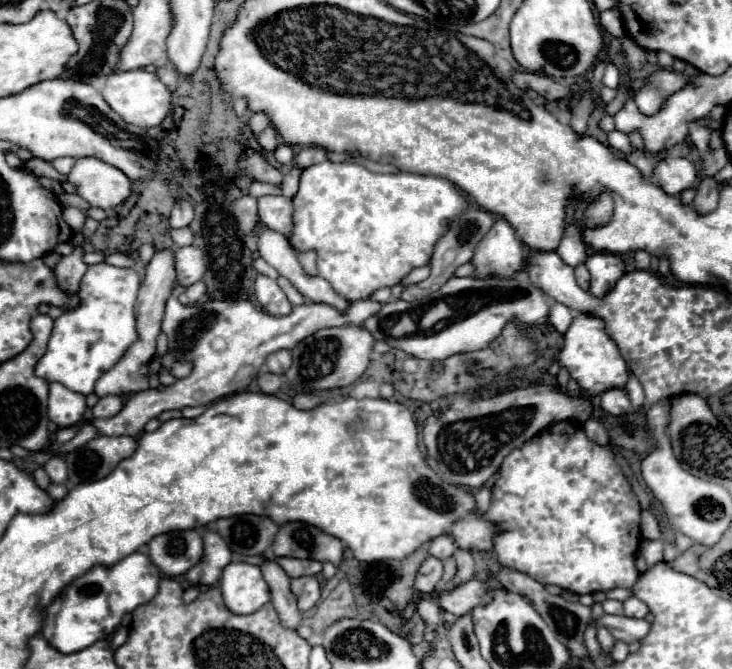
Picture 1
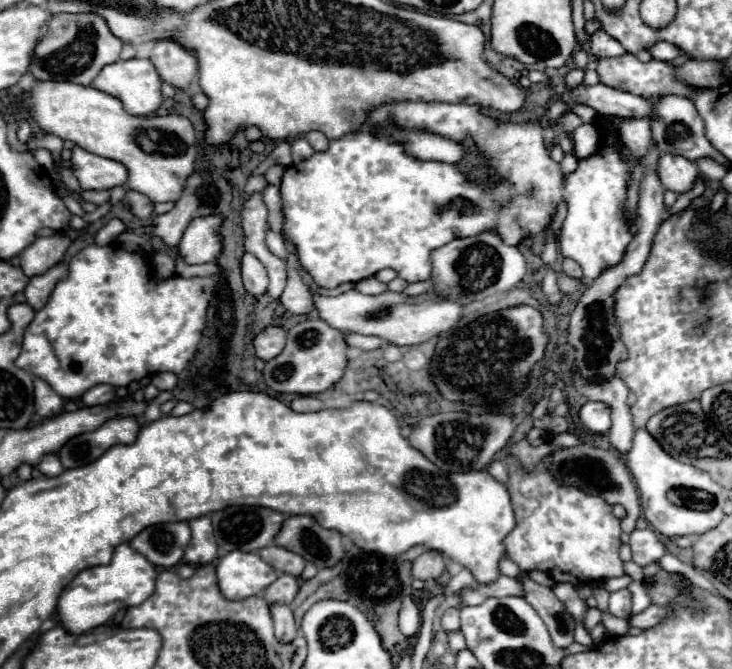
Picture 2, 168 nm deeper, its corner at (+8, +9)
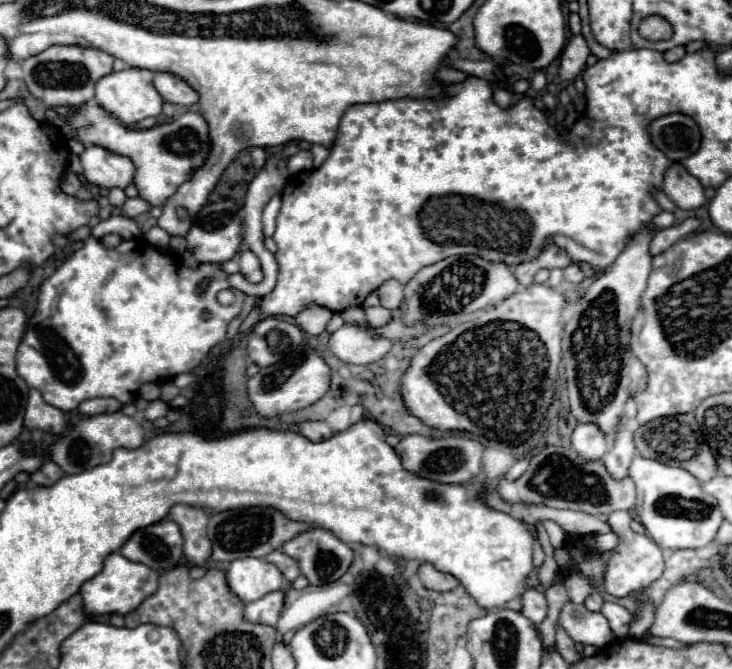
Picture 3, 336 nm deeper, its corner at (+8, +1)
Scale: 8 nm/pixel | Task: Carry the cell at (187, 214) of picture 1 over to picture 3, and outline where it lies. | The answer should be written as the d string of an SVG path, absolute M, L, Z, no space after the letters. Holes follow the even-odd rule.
M84 103L74 111L74 115L70 115L70 119L66 119L62 131L68 139L76 139L82 145L102 145L104 149L110 149L110 153L130 157L136 167L134 185L138 189L138 197L154 207L162 207L164 201L190 179L190 171L196 171L204 163L210 151L206 121L196 111L186 111L174 121L152 129L128 129L100 105Z

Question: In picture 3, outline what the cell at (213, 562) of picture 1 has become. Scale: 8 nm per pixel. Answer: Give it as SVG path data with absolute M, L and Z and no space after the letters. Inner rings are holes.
M174 505L170 519L174 519L182 529L186 561L194 567L206 565L206 561L210 559L210 539L206 535L208 515L188 505Z

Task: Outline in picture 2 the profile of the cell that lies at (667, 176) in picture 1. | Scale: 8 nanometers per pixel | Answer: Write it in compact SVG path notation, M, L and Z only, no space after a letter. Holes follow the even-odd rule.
M664 153L658 163L658 177L666 189L680 195L694 187L694 181L700 177L700 173L694 161L672 153Z

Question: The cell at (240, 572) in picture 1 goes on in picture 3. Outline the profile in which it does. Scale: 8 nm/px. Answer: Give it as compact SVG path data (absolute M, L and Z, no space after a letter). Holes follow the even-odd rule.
M254 557L232 561L230 569L226 571L226 583L230 585L230 591L244 603L256 601L284 585L282 573L276 565L270 565L266 559Z

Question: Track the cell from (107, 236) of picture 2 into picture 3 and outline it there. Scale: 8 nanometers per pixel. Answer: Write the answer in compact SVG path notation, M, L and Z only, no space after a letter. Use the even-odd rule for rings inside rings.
M112 215L106 221L100 221L96 227L92 227L92 235L96 239L102 239L108 233L116 233L122 239L138 239L138 237L142 237L138 225L132 219L124 217L124 215Z

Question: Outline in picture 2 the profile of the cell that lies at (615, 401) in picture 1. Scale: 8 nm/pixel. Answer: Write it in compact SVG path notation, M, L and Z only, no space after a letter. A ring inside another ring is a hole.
M588 401L586 405L582 405L578 417L580 417L582 427L592 433L604 435L610 429L610 407L608 405Z

